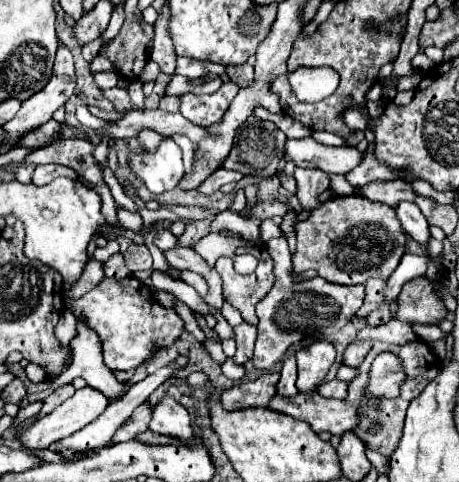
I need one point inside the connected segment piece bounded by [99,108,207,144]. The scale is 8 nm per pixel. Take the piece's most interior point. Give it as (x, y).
(131, 123)

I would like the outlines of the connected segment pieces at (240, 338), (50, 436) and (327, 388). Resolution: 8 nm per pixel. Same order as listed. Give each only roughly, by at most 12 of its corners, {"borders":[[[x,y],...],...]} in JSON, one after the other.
{"borders":[[[241,322],[235,326],[237,354],[233,362],[243,366],[253,356],[257,328]],[[89,386],[51,414],[17,426],[27,450],[45,450],[105,410]],[[337,378],[317,388],[325,398],[345,400],[347,384]]]}

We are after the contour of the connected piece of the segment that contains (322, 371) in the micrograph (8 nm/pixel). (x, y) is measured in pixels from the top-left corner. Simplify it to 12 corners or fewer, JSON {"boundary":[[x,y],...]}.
{"boundary":[[335,346],[299,348],[297,388],[313,392],[335,360]]}

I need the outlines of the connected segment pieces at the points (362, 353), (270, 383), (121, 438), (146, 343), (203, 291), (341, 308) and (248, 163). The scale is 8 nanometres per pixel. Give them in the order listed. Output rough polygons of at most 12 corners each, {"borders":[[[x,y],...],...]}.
{"borders":[[[353,340],[341,364],[359,368],[371,350],[371,340]],[[279,374],[223,390],[225,410],[265,408],[277,394]],[[141,406],[117,430],[113,442],[133,440],[151,422],[151,406]],[[133,276],[103,278],[67,310],[127,372],[185,330]],[[180,271],[180,279],[201,297],[208,292],[206,280],[195,272]],[[287,240],[267,250],[277,282],[259,302],[255,368],[341,330],[365,286],[293,282]],[[249,116],[223,168],[275,176],[287,136]]]}

